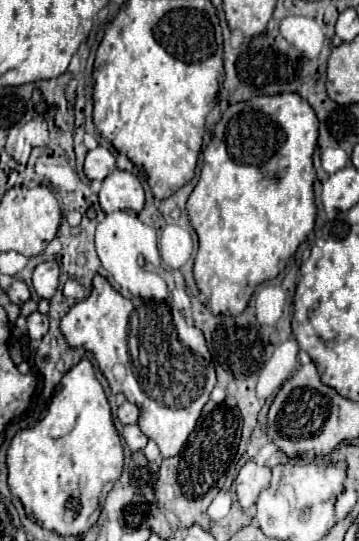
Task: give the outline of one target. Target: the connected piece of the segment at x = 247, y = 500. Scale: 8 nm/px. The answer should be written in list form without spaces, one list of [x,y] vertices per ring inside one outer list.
[[[248,460],[236,478],[236,494],[244,510],[250,510],[258,498],[258,494],[270,484],[270,468],[260,466],[254,460]]]

